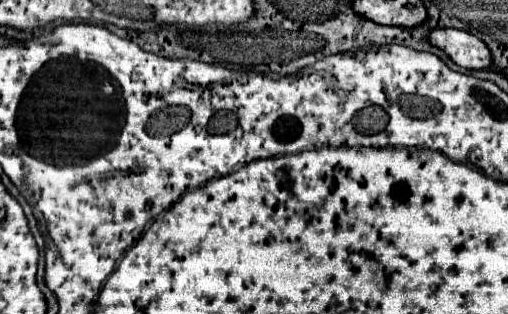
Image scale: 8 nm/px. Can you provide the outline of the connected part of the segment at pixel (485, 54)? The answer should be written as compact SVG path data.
M438 28L430 34L430 42L440 50L444 50L462 68L478 70L492 66L488 46L468 32L454 28L446 28L446 30Z

